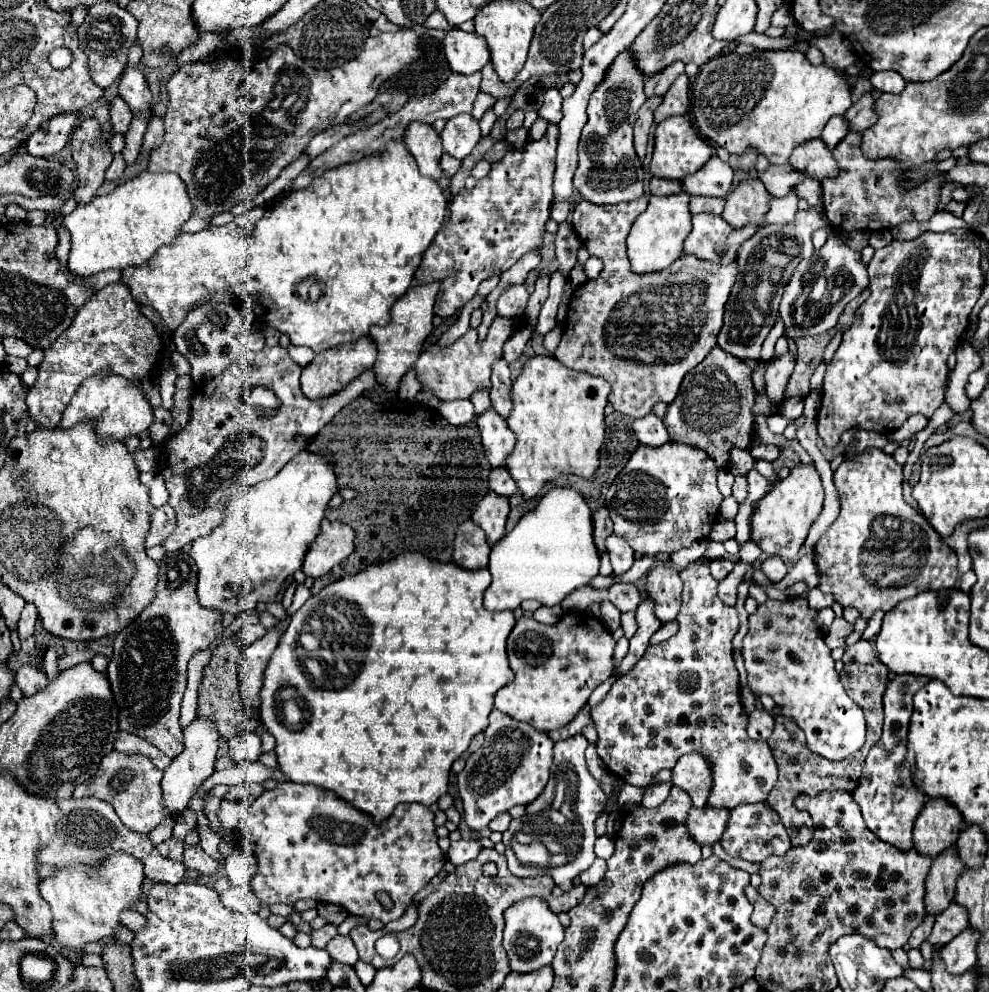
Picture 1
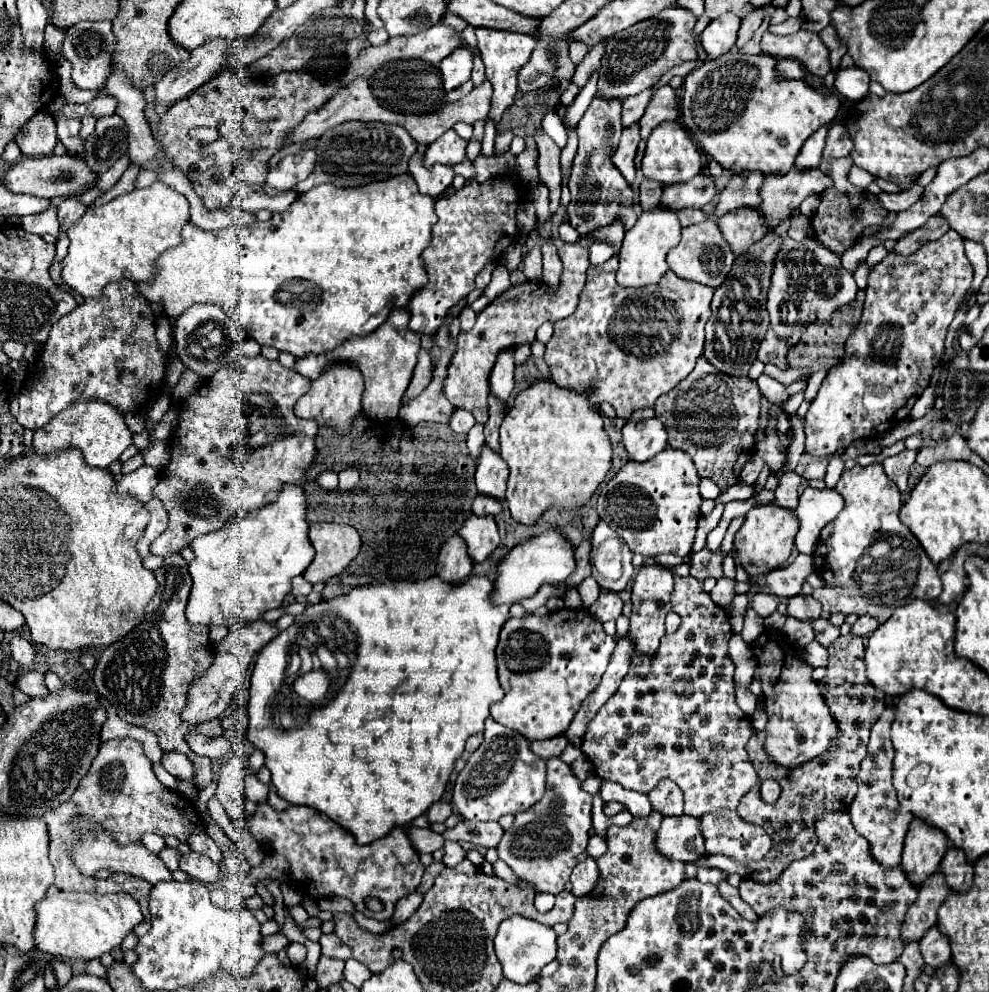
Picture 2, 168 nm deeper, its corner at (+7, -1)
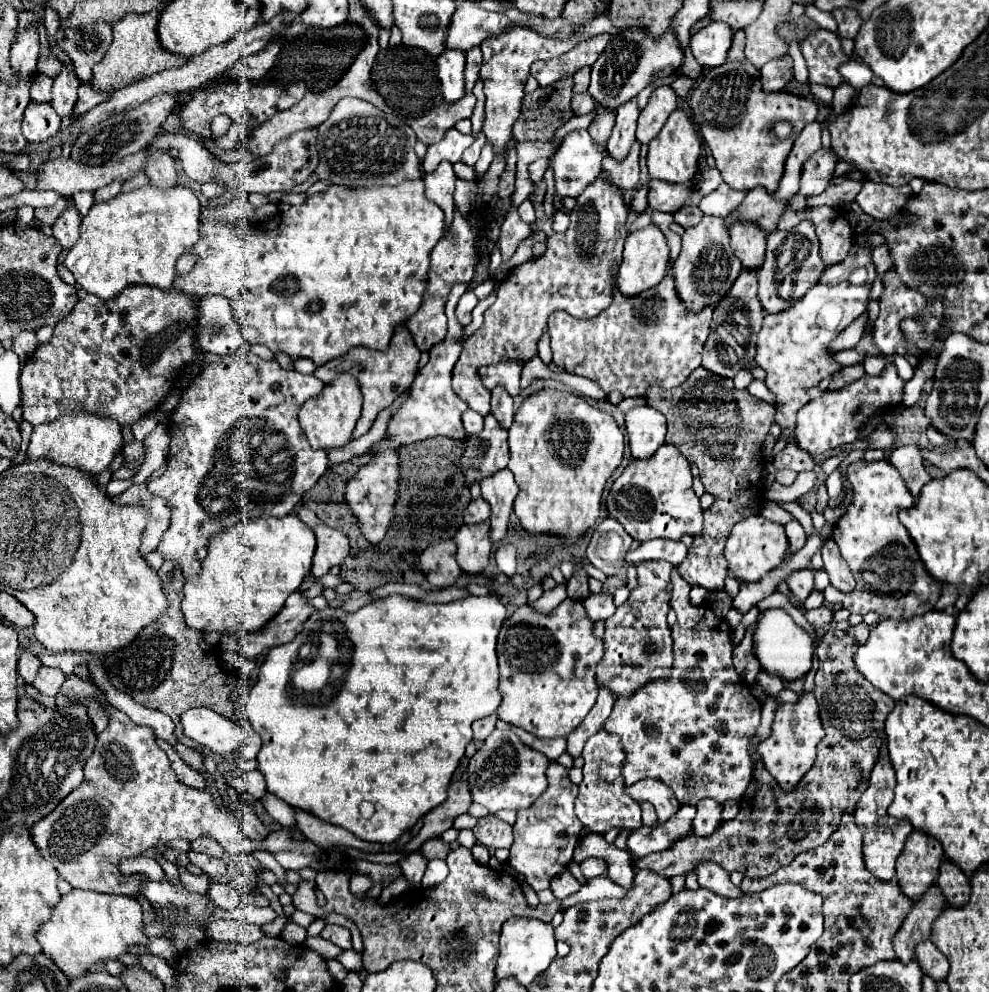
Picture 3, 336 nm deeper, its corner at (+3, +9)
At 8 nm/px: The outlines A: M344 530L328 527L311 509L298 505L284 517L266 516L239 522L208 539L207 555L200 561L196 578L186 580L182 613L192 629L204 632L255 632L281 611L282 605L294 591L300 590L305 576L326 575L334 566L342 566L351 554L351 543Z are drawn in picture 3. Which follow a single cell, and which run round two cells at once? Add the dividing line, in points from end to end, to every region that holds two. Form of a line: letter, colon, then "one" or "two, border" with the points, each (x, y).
A: two, border (296, 510), (296, 514), (315, 537), (315, 549), (312, 554), (310, 573)

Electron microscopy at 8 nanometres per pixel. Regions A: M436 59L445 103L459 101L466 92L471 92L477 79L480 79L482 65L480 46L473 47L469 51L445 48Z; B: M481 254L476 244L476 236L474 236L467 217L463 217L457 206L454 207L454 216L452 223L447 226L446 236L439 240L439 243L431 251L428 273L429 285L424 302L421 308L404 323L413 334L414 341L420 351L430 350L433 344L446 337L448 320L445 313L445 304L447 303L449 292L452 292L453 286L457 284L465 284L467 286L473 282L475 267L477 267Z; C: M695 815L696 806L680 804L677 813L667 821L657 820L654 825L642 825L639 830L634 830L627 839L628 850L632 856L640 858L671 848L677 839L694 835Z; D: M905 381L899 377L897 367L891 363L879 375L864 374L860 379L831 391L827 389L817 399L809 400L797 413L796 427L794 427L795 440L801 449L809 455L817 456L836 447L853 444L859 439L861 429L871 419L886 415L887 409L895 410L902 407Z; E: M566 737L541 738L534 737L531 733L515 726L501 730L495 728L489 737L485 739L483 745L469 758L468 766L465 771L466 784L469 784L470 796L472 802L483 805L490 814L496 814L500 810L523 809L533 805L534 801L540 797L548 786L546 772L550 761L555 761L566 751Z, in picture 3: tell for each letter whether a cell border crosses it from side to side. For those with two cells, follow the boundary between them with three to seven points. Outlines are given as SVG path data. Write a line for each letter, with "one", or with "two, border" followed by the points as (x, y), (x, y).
A: two, border (466, 51), (463, 70), (463, 88), (466, 91)
B: one
C: one
D: one
E: two, border (511, 727), (523, 742), (529, 747), (542, 752), (550, 760)

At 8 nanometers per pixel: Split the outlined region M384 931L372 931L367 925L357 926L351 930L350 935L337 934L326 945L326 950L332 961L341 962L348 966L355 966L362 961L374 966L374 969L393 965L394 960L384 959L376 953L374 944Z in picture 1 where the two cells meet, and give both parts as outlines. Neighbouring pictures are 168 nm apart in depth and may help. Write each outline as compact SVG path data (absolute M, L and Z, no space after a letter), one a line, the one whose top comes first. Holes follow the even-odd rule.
M367 925L357 926L350 932L350 938L354 942L359 961L374 966L374 969L384 968L393 965L394 960L384 959L376 953L374 944L378 938L384 935L384 931L372 931Z
M337 934L328 941L326 950L332 961L341 962L341 964L347 964L348 966L355 966L359 962L357 949L350 935Z

